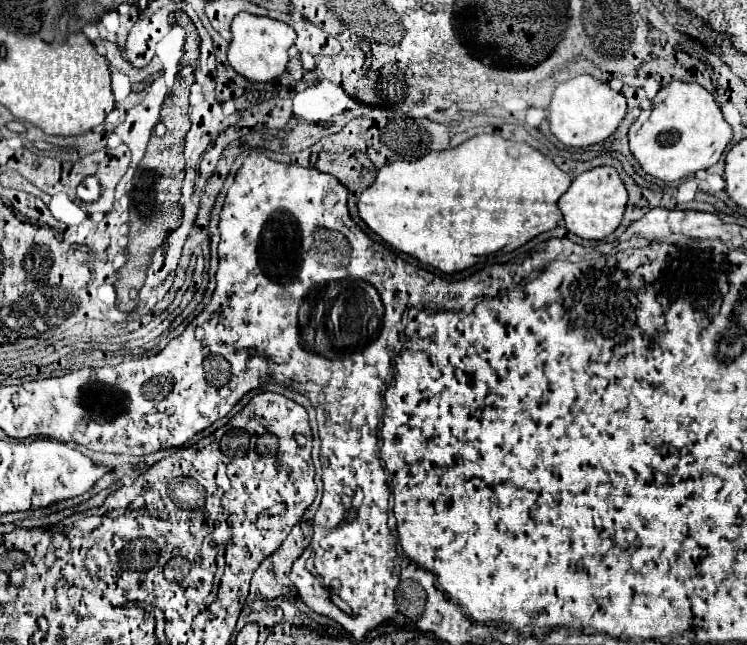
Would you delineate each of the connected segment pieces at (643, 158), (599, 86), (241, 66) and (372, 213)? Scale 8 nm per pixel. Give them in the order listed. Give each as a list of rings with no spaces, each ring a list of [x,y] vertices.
[[[673,81],[663,87],[649,109],[629,127],[629,149],[641,169],[661,181],[679,181],[715,165],[731,141],[731,125],[723,119],[713,95],[697,83]]]
[[[579,75],[561,83],[551,97],[549,127],[551,133],[567,147],[587,147],[607,139],[625,117],[625,97],[613,91],[607,83],[593,79],[591,75]]]
[[[239,13],[233,23],[231,23],[231,43],[227,51],[227,61],[229,65],[247,81],[251,83],[267,83],[277,79],[285,67],[287,67],[287,51],[295,43],[295,29],[289,27],[287,23],[269,19],[269,17],[259,17],[251,13]]]
[[[475,135],[455,149],[431,151],[417,161],[391,161],[379,167],[375,181],[357,199],[357,209],[365,225],[393,249],[443,273],[457,273],[479,263],[483,255],[501,249],[515,251],[533,237],[561,225],[557,199],[569,185],[571,177],[527,143],[507,141],[499,135]]]

